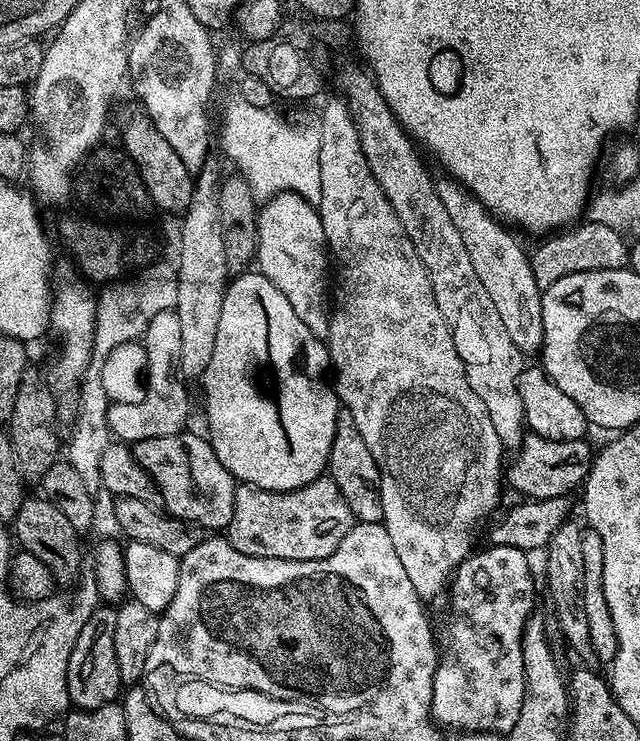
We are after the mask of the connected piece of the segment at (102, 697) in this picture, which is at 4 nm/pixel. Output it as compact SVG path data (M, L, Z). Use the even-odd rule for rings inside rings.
M97 606L82 626L78 642L74 642L74 650L70 650L70 662L66 670L68 699L73 709L93 712L98 710L98 706L117 703L122 685L118 674L118 658L114 654L115 625L116 608Z

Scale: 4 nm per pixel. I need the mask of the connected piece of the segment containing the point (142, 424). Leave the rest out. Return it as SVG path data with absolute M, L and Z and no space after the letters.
M175 310L154 314L154 318L150 318L146 326L142 343L148 356L144 397L134 405L108 405L108 429L120 442L135 442L178 434L185 431L187 425L184 423L188 420L188 394L183 388L185 385L178 379L182 333Z

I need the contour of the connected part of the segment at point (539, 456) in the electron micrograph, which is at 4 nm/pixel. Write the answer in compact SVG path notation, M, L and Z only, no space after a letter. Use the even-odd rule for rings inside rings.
M535 434L525 435L521 440L518 451L515 453L516 461L509 463L506 468L506 484L516 492L521 492L521 497L529 500L549 500L559 496L568 496L572 491L579 489L583 485L584 479L588 476L588 471L592 465L594 448L588 445L587 439L582 440L551 440L542 438Z

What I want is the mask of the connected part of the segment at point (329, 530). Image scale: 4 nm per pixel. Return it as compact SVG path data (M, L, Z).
M321 478L289 492L271 492L240 484L234 494L234 514L226 539L242 554L283 560L317 560L338 550L352 529L354 517L342 490L330 478Z

